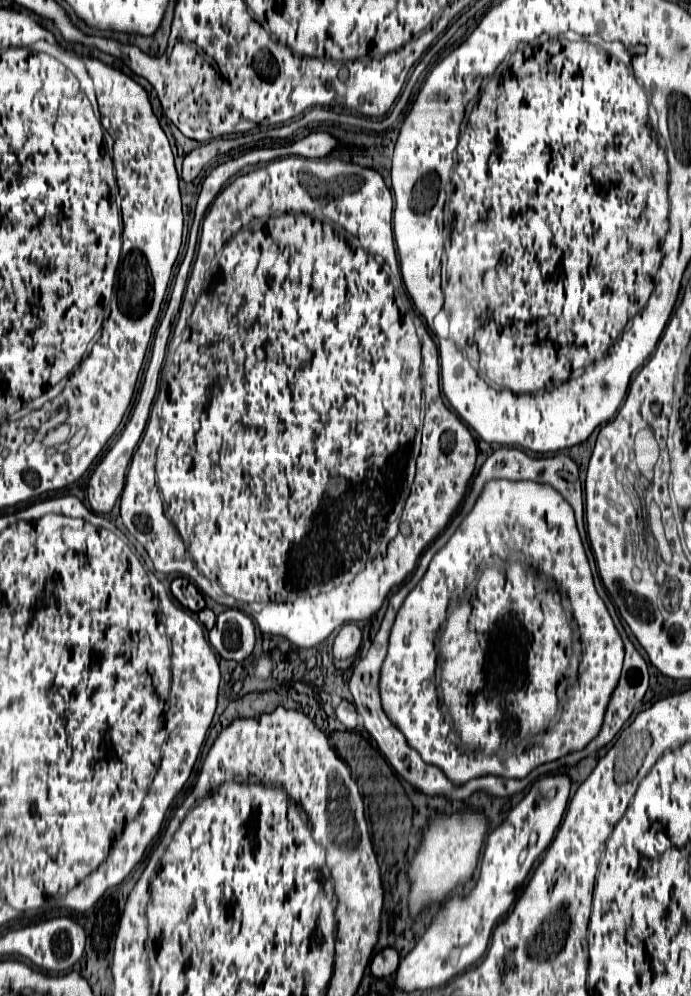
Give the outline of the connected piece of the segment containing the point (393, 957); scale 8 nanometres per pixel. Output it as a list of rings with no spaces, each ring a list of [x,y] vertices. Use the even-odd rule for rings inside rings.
[[[384,948],[372,958],[370,972],[374,978],[388,978],[398,968],[398,952],[394,948]]]

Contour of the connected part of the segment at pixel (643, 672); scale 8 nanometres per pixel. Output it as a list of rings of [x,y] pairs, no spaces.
[[[628,640],[622,676],[620,676],[618,686],[614,688],[612,698],[608,702],[602,728],[600,728],[598,736],[584,748],[584,756],[600,750],[604,744],[608,744],[620,732],[620,728],[630,718],[630,714],[636,708],[636,704],[640,704],[640,700],[644,698],[646,688],[648,688],[646,662]]]

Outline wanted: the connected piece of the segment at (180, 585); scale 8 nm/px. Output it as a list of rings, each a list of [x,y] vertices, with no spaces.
[[[176,578],[170,586],[174,598],[188,610],[192,612],[200,612],[204,608],[204,598],[198,592],[198,588],[188,580],[188,578]]]

